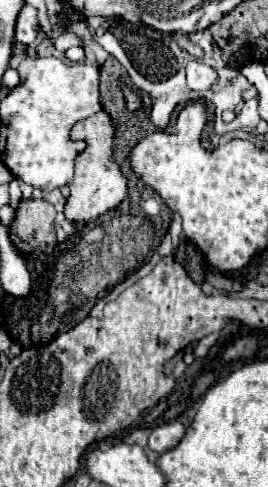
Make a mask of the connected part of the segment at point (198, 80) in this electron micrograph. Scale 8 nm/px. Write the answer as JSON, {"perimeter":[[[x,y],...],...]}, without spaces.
{"perimeter":[[[192,60],[186,66],[186,81],[192,90],[208,90],[216,82],[216,72],[208,70],[207,65]]]}

